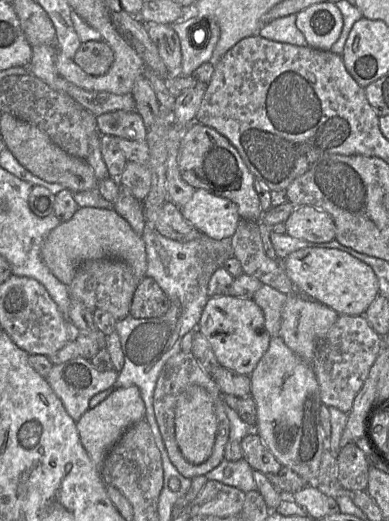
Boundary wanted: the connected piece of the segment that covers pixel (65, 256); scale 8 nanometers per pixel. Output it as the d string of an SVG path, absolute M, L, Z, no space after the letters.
M79 207L69 221L61 222L50 231L42 244L41 258L50 272L66 286L73 281L79 266L89 260L121 260L131 267L139 281L146 276L147 270L144 240L113 208Z

